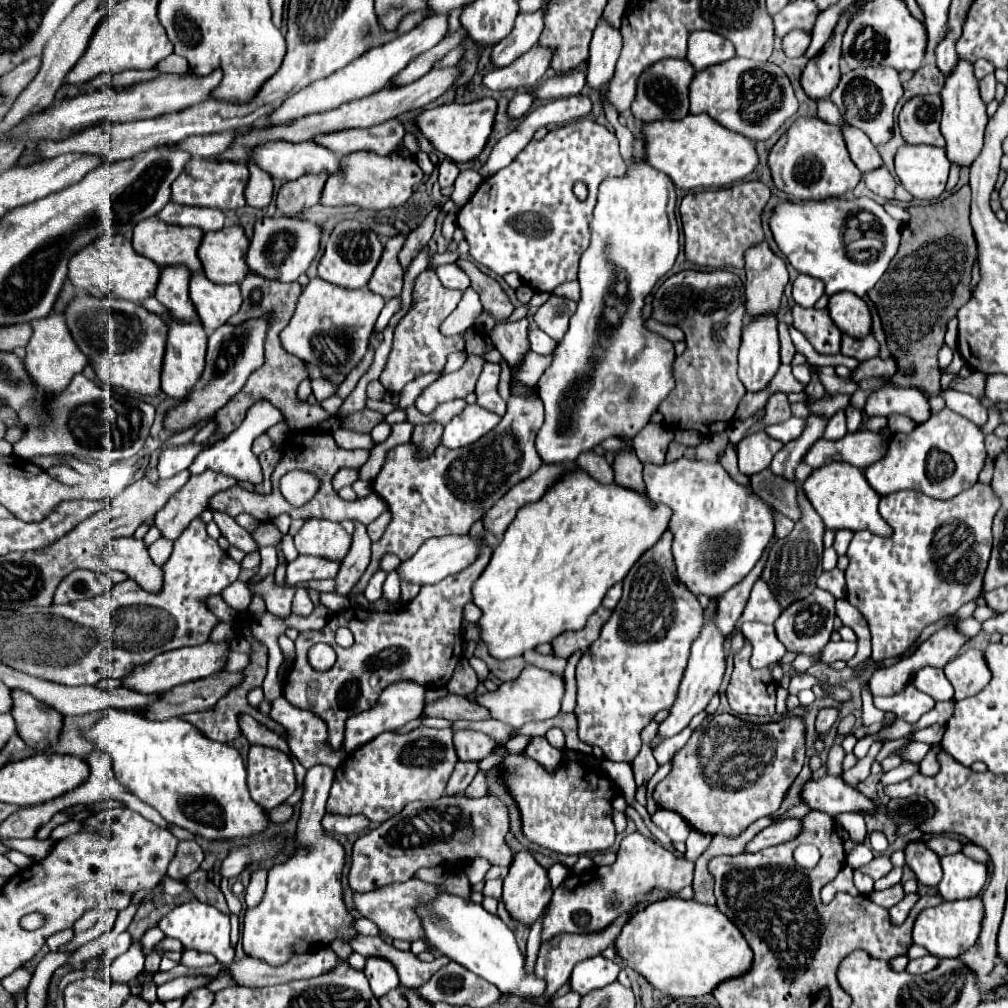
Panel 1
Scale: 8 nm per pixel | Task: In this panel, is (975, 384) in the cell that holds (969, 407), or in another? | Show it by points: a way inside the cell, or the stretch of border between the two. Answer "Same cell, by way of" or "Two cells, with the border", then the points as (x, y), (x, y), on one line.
Two cells, with the border (949, 388), (970, 394), (971, 396), (980, 399)

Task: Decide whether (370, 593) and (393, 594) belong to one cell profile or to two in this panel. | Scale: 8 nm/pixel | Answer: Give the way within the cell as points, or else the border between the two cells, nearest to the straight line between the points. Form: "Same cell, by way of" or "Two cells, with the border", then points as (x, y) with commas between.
Two cells, with the border (383, 598), (383, 586), (386, 580), (386, 573)

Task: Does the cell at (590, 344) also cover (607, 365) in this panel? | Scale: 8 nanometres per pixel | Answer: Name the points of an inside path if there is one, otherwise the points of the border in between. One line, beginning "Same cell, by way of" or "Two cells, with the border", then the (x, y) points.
Same cell, by way of (601, 355)

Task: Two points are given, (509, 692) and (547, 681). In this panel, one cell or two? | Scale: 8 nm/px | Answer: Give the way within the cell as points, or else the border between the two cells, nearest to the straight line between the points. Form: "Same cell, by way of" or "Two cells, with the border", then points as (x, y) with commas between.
Same cell, by way of (528, 697)

